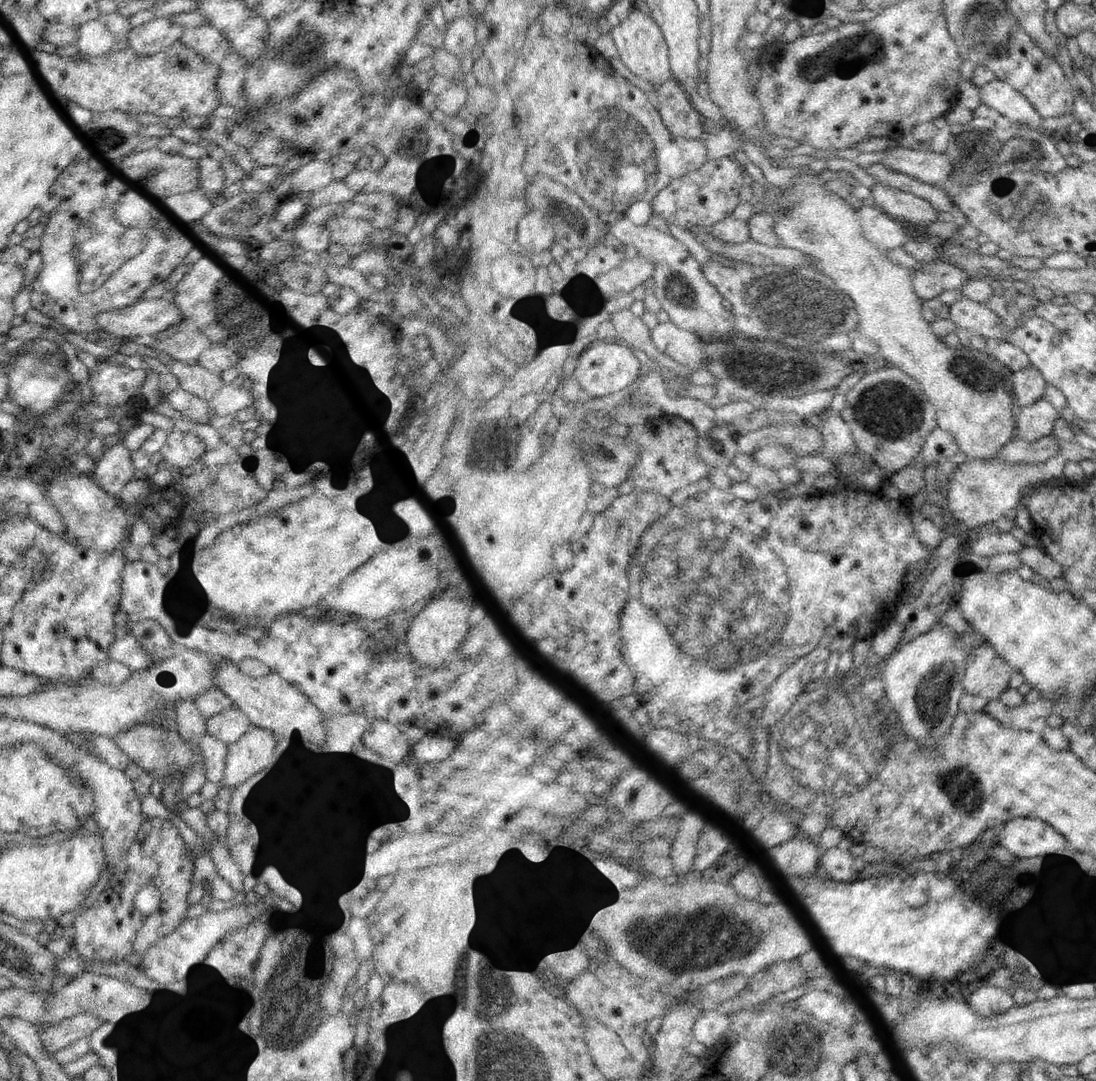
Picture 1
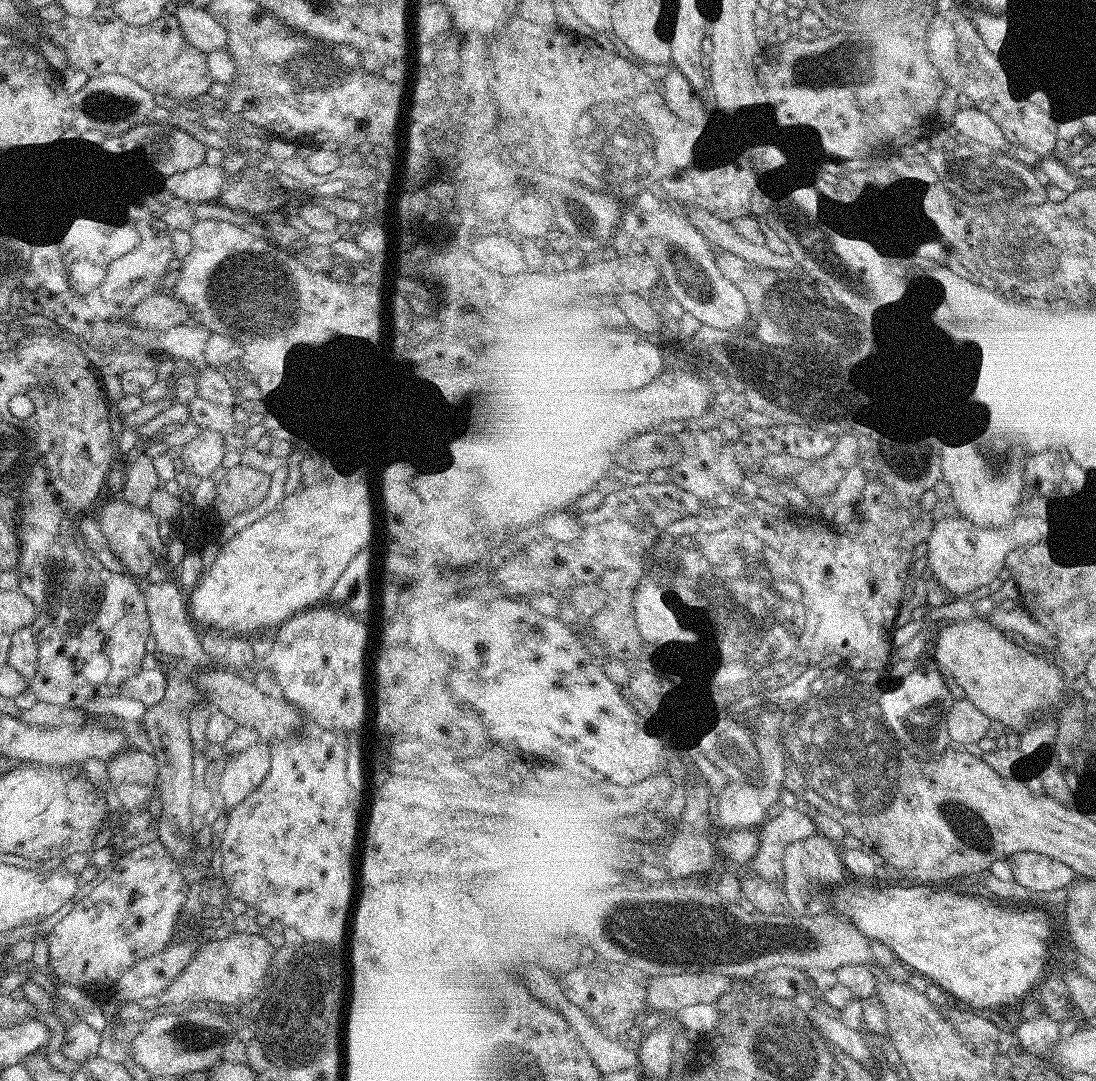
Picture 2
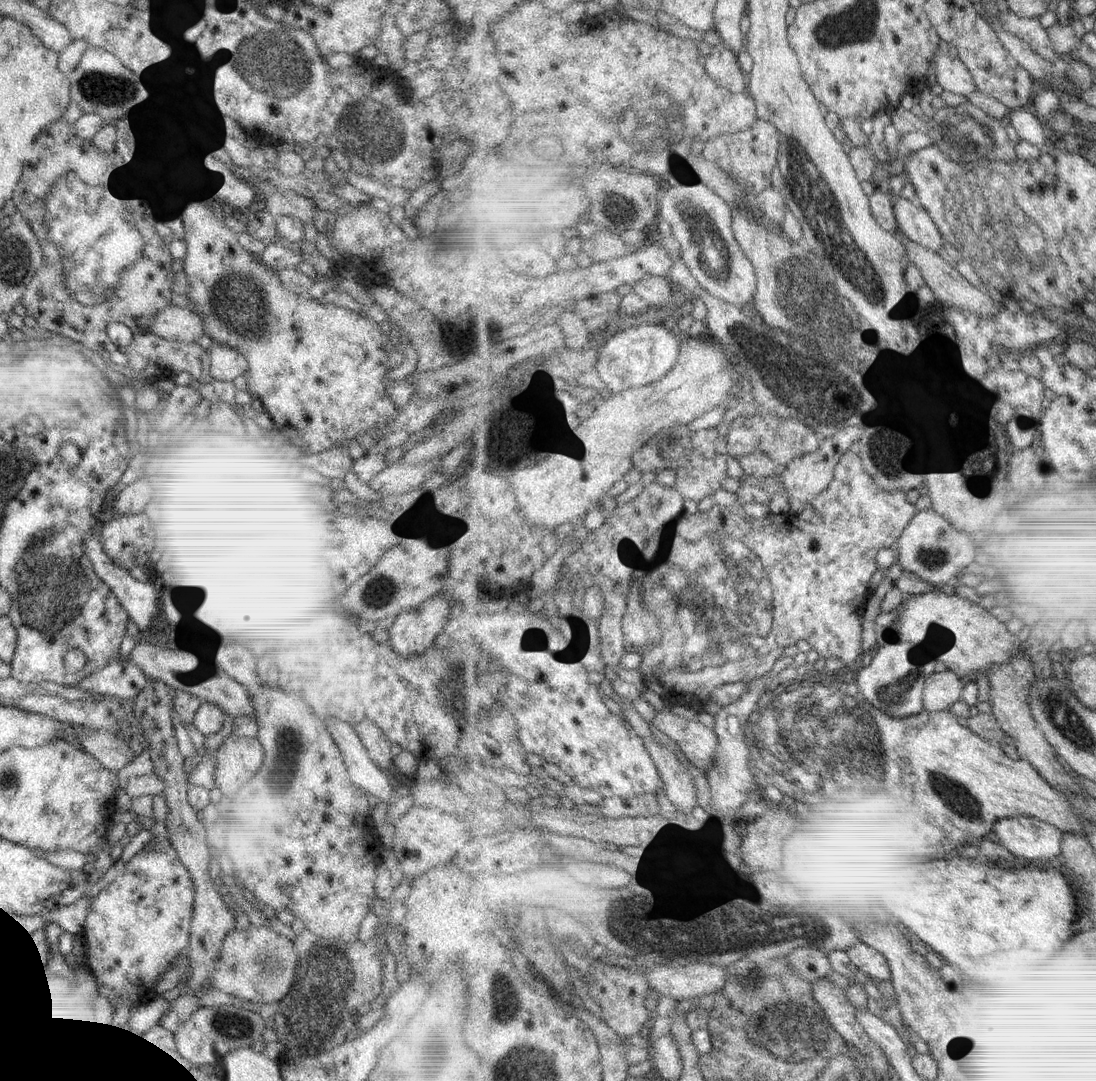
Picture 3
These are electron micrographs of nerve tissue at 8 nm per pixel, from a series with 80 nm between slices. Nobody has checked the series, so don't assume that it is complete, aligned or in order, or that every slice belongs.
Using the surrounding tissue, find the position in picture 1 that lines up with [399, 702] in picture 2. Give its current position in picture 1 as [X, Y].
[466, 700]

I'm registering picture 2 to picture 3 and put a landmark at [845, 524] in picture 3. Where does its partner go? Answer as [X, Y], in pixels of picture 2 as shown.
[870, 528]

